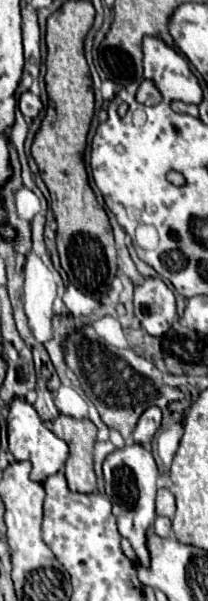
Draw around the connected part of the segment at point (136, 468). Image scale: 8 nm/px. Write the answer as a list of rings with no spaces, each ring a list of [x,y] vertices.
[[[130,443],[122,449],[112,451],[104,459],[104,481],[106,481],[106,495],[112,503],[112,513],[118,519],[118,531],[122,537],[126,537],[136,555],[138,561],[144,565],[148,563],[148,549],[146,549],[146,535],[154,523],[154,497],[158,489],[158,469],[156,461],[152,457],[152,451],[148,451],[140,443]]]

